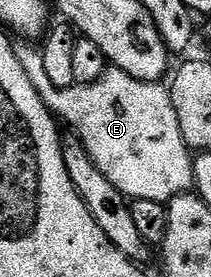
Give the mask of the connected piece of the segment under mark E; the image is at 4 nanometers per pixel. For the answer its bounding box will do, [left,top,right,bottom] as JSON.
[17,46,194,202]

